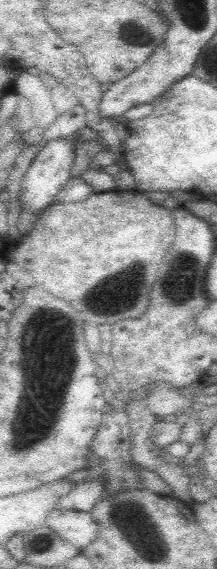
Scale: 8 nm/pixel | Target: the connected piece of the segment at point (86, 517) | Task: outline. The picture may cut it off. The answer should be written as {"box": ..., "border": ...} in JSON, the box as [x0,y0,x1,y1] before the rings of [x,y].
{"box":[44,508,97,550],"border":[[[53,508],[49,515],[44,522],[45,528],[58,534],[78,550],[82,550],[95,539],[97,522],[93,519],[91,512]]]}

